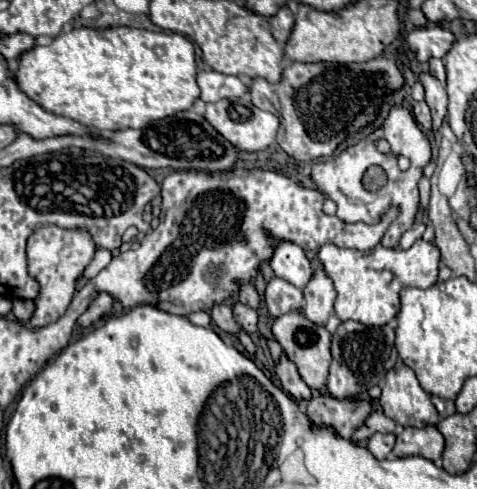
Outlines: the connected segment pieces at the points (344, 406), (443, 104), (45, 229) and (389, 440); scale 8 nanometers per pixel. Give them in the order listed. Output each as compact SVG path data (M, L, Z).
M315 396L307 406L307 416L315 424L333 426L343 438L351 438L359 424L369 416L371 400L339 400L333 396Z
M421 72L419 82L425 88L425 102L431 108L433 114L433 130L437 130L443 122L443 116L447 112L447 92L445 92L445 84L441 84L431 72Z
M41 226L29 236L27 240L27 268L29 274L39 282L39 296L35 298L35 314L31 318L33 328L47 326L51 322L57 322L63 312L67 310L73 294L77 280L81 278L83 270L89 266L91 258L95 254L95 244L93 238L89 236L87 230L77 228L59 228L59 226Z
M373 434L369 438L369 444L367 448L371 450L371 454L379 460L391 456L391 450L395 446L395 434Z

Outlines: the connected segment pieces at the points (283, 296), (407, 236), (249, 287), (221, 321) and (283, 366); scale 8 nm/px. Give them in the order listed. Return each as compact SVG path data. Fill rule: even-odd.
M273 276L267 282L265 304L273 318L279 318L291 310L299 310L301 302L303 302L303 292L299 288L295 288L293 284L289 284L287 280Z
M419 224L415 230L407 230L403 236L401 236L401 240L399 240L399 250L405 250L405 248L409 248L415 240L419 240L421 238L421 232L423 232L423 224Z
M241 280L237 286L239 286L239 302L241 302L241 304L247 304L247 306L251 306L251 308L259 308L261 296L257 294L255 286L253 286L251 282L243 282L243 280Z
M215 304L211 308L211 318L225 332L231 332L231 334L237 334L239 332L237 322L233 320L233 312L231 312L231 308L227 304Z
M285 352L279 356L279 360L275 362L275 372L283 384L283 388L295 398L295 400L311 400L311 390L309 386L301 380L297 366L289 360L289 356L285 356Z

